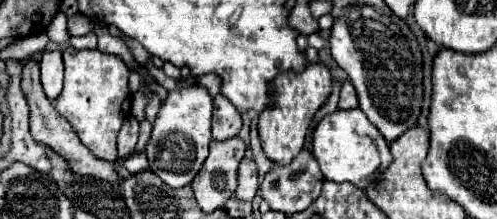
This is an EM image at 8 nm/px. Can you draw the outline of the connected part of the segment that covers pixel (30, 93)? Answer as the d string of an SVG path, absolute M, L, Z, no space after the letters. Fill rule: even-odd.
M29 62L25 64L23 68L23 76L21 76L21 90L27 98L27 104L29 104L29 126L31 126L31 136L37 140L37 142L43 142L45 146L53 148L59 156L63 156L67 160L67 164L71 166L73 172L77 174L87 174L87 176L93 176L93 178L99 178L99 180L105 180L109 184L113 184L115 188L121 188L121 176L117 174L115 166L107 160L99 160L95 158L83 144L81 140L77 138L77 134L73 132L73 128L69 128L67 120L63 120L59 116L59 112L53 108L51 100L45 96L43 92L43 86L39 82L39 64L35 62Z

